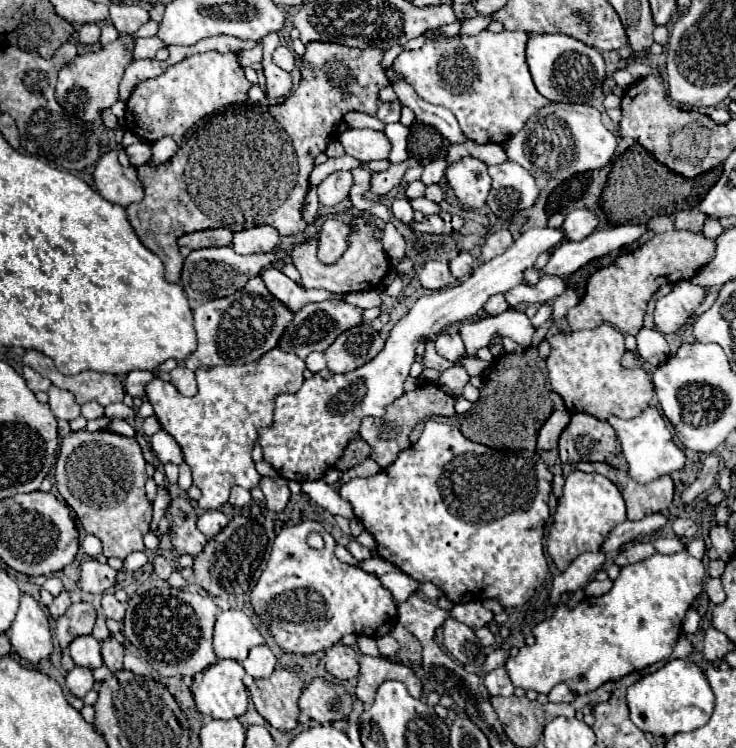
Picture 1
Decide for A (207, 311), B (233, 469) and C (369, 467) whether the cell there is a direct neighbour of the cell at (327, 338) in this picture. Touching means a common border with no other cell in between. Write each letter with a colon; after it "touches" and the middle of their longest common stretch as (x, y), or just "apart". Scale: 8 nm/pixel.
A: touches (283, 330)
B: touches (290, 352)
C: apart

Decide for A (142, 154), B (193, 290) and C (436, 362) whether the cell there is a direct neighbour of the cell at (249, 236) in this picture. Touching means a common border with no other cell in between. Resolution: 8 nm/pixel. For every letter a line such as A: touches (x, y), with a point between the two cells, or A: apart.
A: apart
B: touches (249, 253)
C: apart

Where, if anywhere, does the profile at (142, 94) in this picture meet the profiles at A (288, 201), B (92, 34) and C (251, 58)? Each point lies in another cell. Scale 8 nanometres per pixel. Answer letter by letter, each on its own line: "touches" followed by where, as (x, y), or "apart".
A: touches (225, 108)
B: apart
C: touches (238, 61)

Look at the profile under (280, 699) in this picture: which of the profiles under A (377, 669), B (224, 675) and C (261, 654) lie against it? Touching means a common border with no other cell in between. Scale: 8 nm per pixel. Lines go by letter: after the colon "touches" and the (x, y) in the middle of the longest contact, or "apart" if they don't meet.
A: apart
B: touches (245, 685)
C: touches (262, 677)

